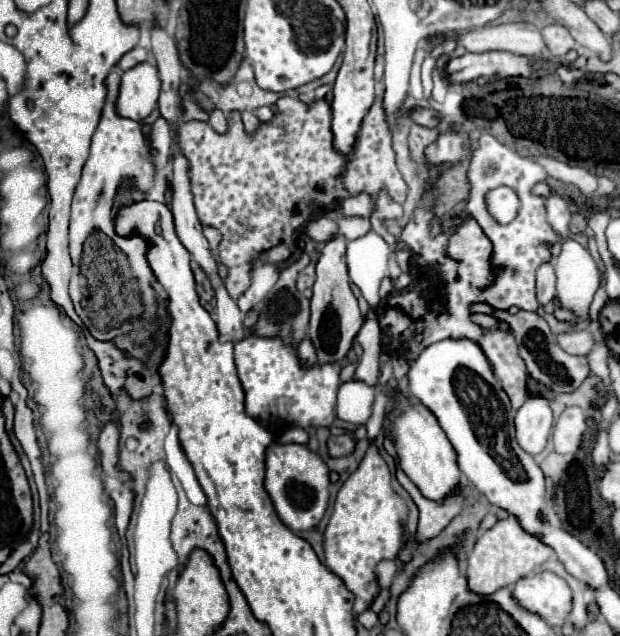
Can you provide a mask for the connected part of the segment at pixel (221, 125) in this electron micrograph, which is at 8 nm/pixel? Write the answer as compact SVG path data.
M213 110L209 112L209 124L217 130L217 132L225 132L227 130L227 118L221 110Z

